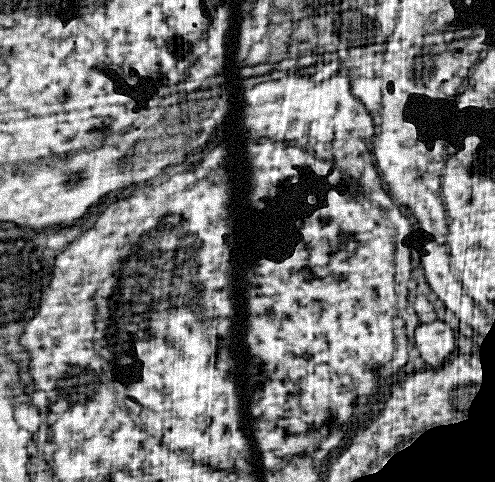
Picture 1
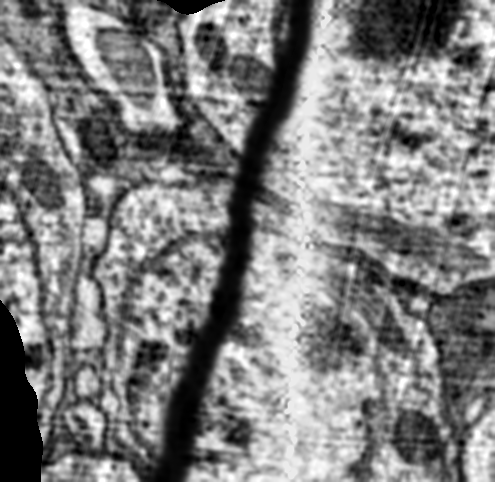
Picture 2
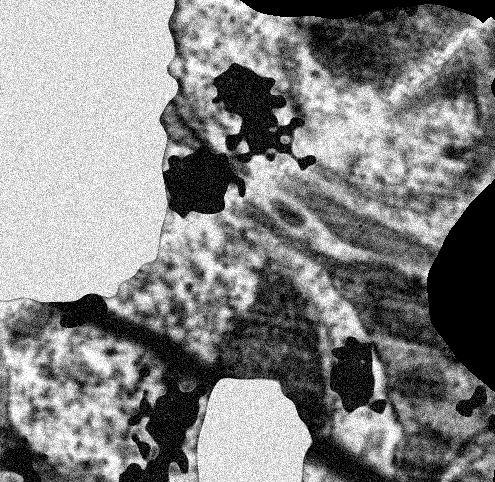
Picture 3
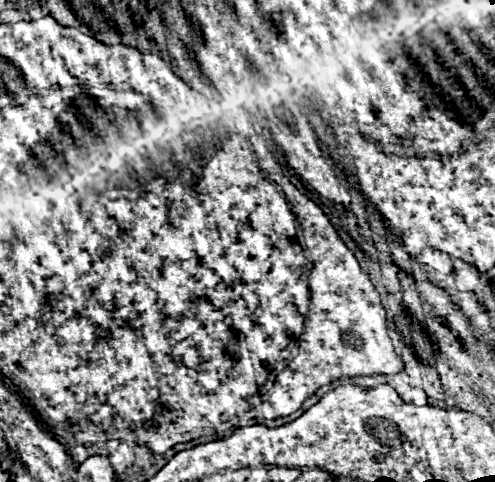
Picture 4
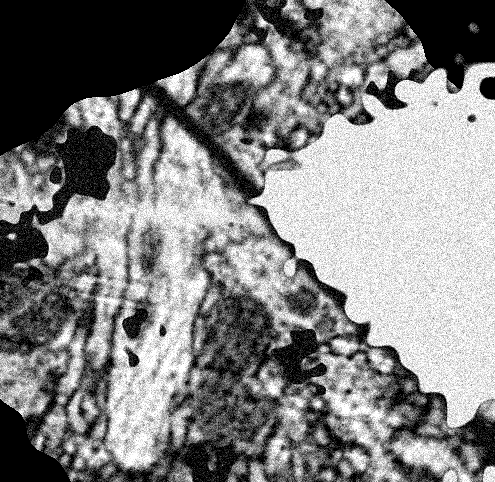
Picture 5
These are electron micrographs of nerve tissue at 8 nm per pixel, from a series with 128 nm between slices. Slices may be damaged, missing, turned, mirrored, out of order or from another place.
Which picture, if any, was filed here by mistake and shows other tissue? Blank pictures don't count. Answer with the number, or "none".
5

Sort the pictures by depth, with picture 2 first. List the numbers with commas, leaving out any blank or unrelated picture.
2, 1, 4, 3

